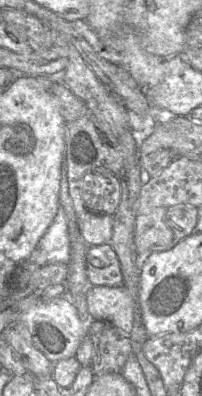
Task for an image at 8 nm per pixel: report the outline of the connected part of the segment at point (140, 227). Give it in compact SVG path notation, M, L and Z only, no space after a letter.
M156 207L149 213L138 214L135 221L134 242L137 250L138 268L141 268L152 244L164 245L171 242L172 230L165 223L166 207Z

